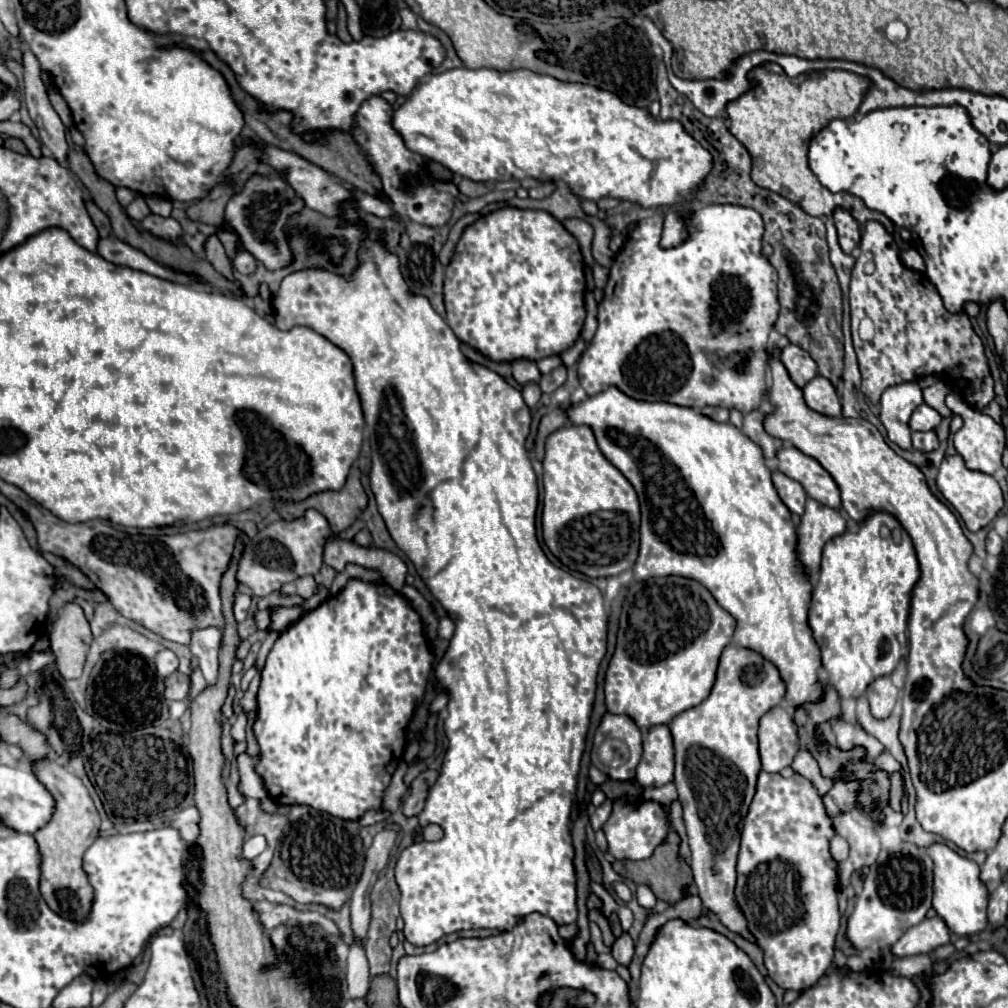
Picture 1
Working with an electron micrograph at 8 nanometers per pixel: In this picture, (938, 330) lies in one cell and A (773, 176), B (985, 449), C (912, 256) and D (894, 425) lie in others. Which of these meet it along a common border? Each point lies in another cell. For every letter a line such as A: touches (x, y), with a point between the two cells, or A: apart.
A: touches (879, 222)
B: touches (969, 404)
C: touches (907, 266)
D: touches (894, 384)

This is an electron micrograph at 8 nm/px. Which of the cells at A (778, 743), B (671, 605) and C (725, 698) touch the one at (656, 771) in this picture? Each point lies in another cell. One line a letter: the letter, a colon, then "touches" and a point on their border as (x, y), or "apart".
A: apart
B: touches (655, 725)
C: touches (674, 752)

